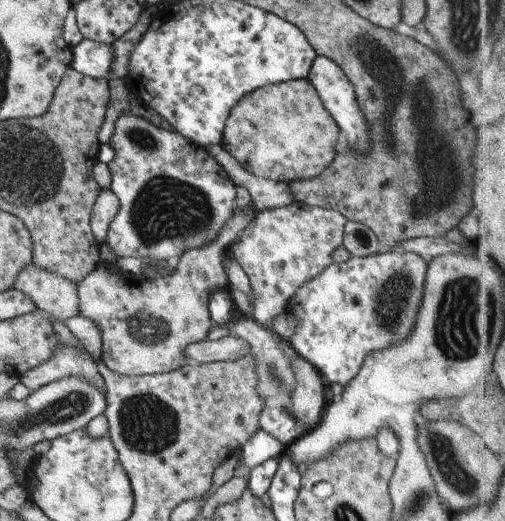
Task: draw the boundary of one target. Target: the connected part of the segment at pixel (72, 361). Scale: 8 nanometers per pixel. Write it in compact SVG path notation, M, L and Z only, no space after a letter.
M59 343L47 361L26 371L18 380L33 393L44 385L71 376L85 378L97 386L103 385L97 364L88 353L81 348L71 348Z

